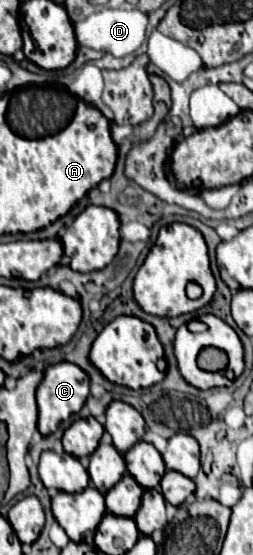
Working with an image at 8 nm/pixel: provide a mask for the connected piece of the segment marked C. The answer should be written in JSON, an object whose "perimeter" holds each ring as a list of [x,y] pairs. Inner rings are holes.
{"perimeter":[[[61,361],[45,369],[45,377],[37,387],[37,407],[39,407],[39,433],[53,433],[61,421],[69,419],[71,413],[79,413],[83,403],[89,397],[89,375],[75,363]]]}

